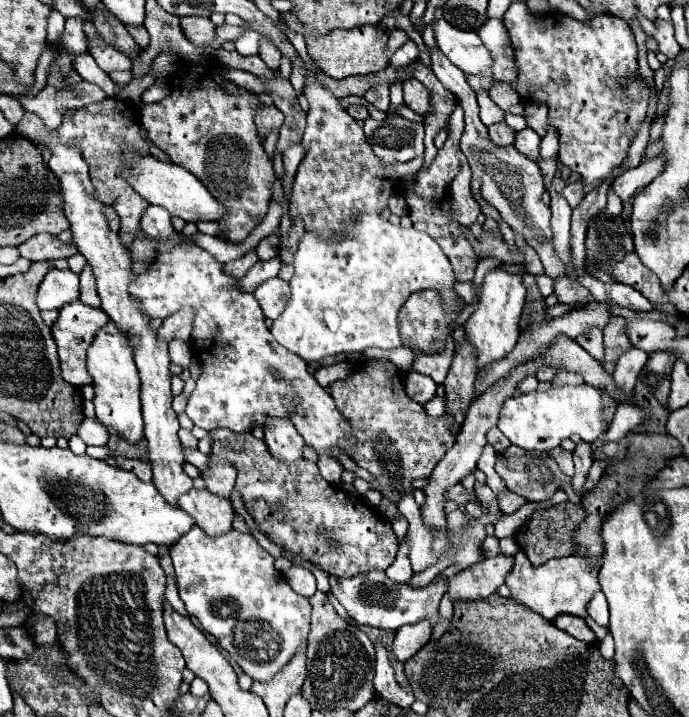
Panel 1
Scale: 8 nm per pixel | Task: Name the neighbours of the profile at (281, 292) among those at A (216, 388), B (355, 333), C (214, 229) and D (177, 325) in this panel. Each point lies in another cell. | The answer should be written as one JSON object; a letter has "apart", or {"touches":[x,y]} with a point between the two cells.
{"A":{"touches":[259,304]},"B":{"touches":[287,302]},"C":"apart","D":"apart"}

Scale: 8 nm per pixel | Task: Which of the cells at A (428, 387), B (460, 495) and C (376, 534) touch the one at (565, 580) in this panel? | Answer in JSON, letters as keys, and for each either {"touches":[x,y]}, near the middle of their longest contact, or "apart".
{"A":"apart","B":"apart","C":"apart"}

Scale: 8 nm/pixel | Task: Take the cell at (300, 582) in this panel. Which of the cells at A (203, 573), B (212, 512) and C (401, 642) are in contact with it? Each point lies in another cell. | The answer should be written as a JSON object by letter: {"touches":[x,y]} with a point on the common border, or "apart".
{"A":{"touches":[293,588]},"B":"apart","C":"apart"}

